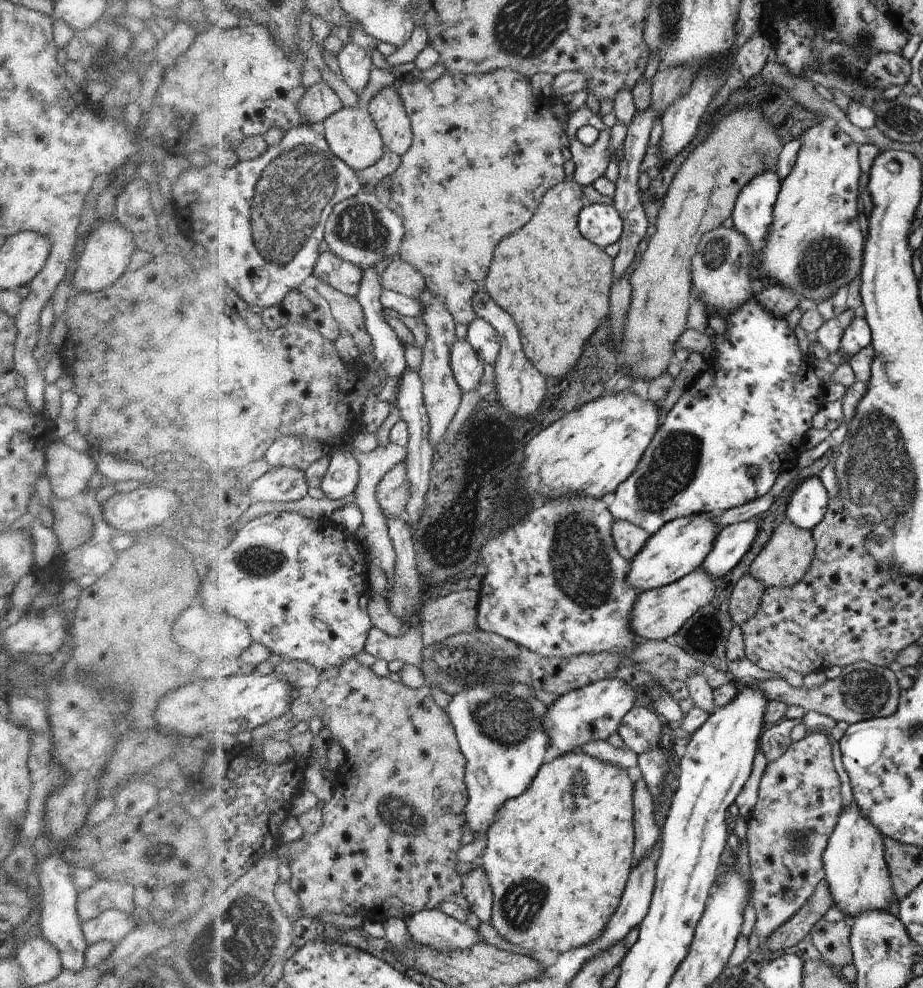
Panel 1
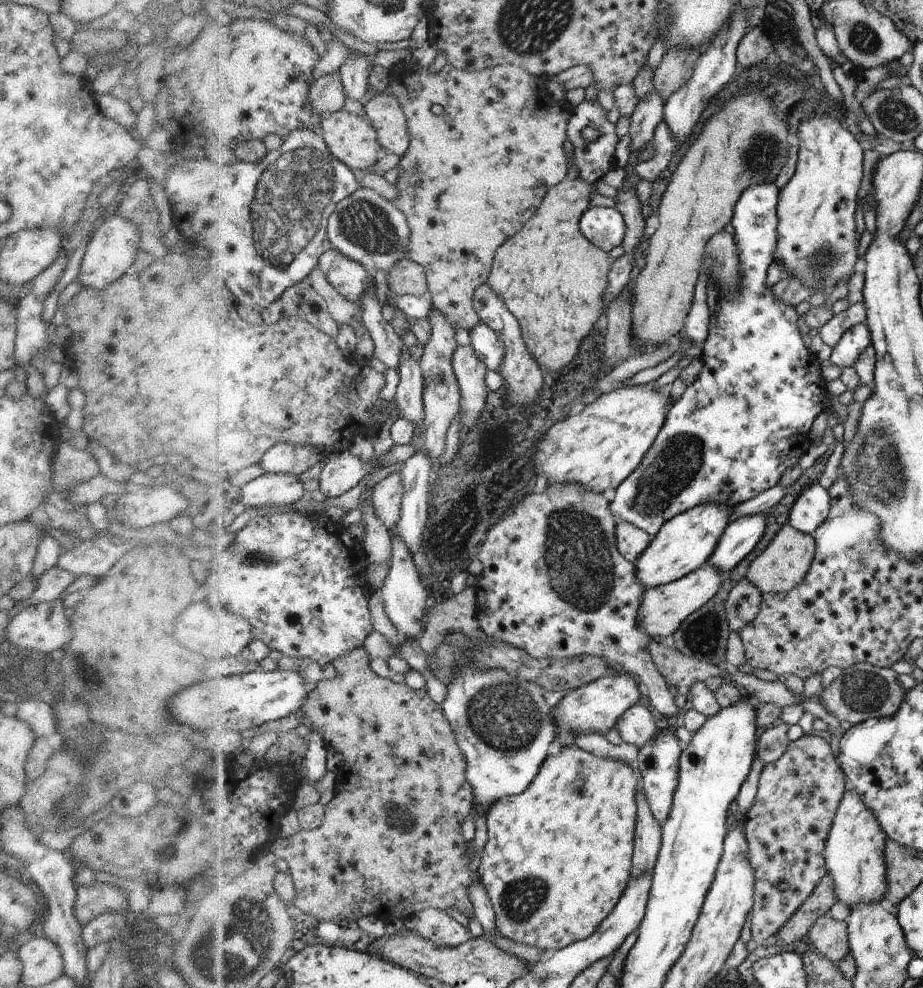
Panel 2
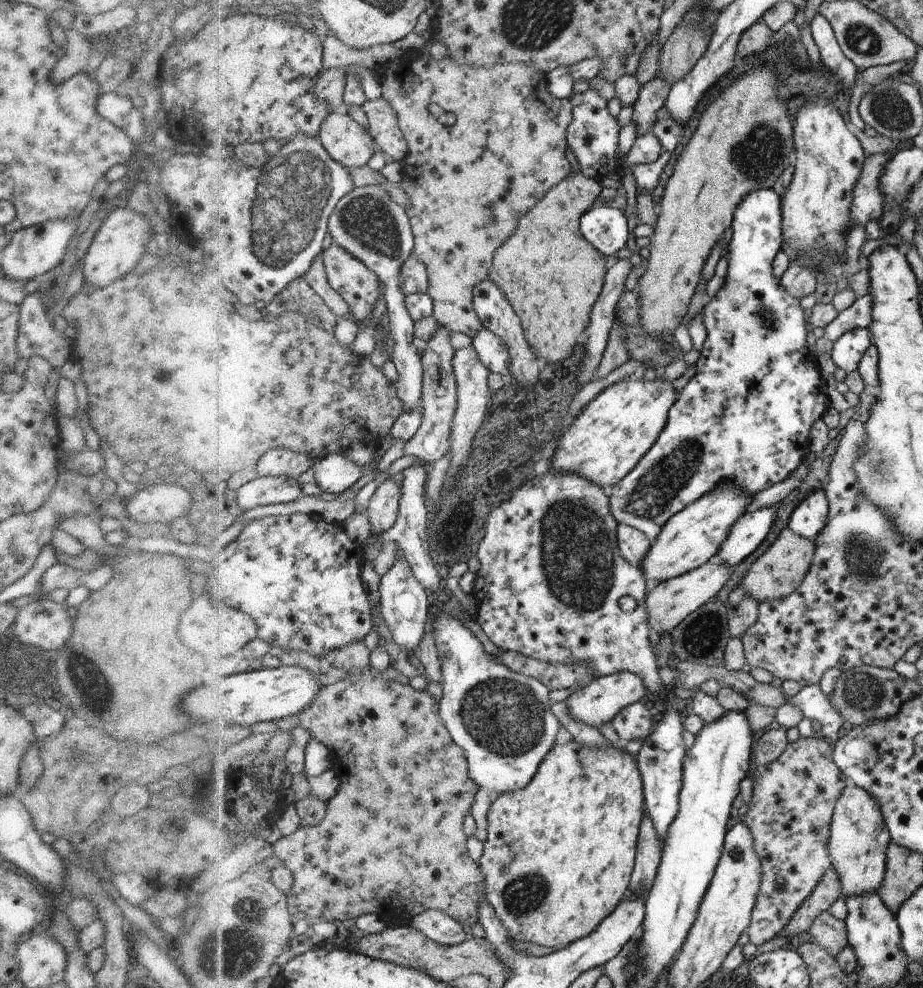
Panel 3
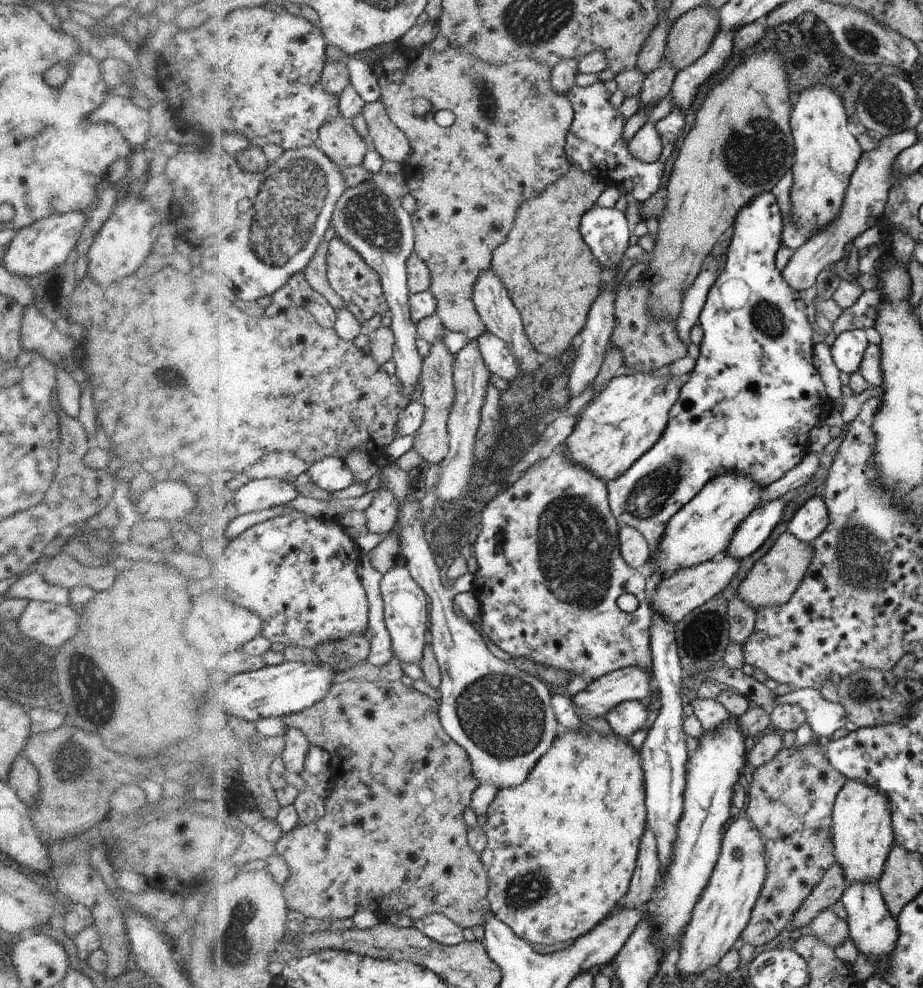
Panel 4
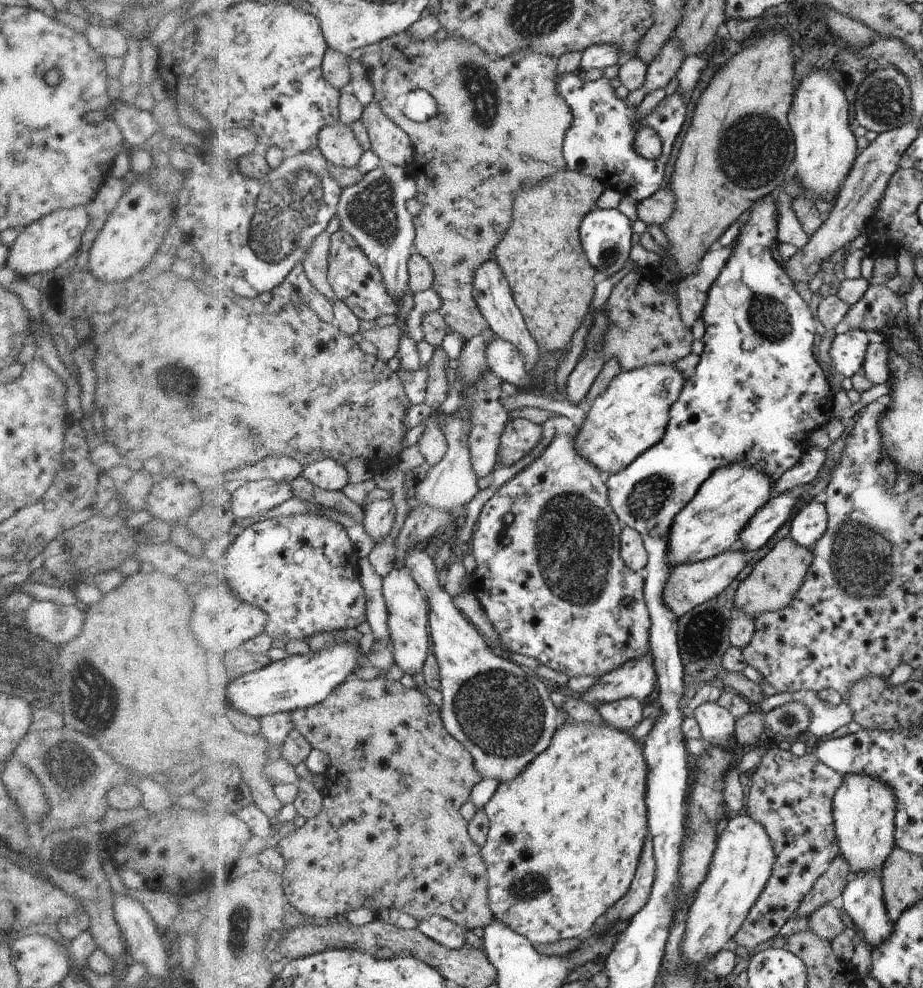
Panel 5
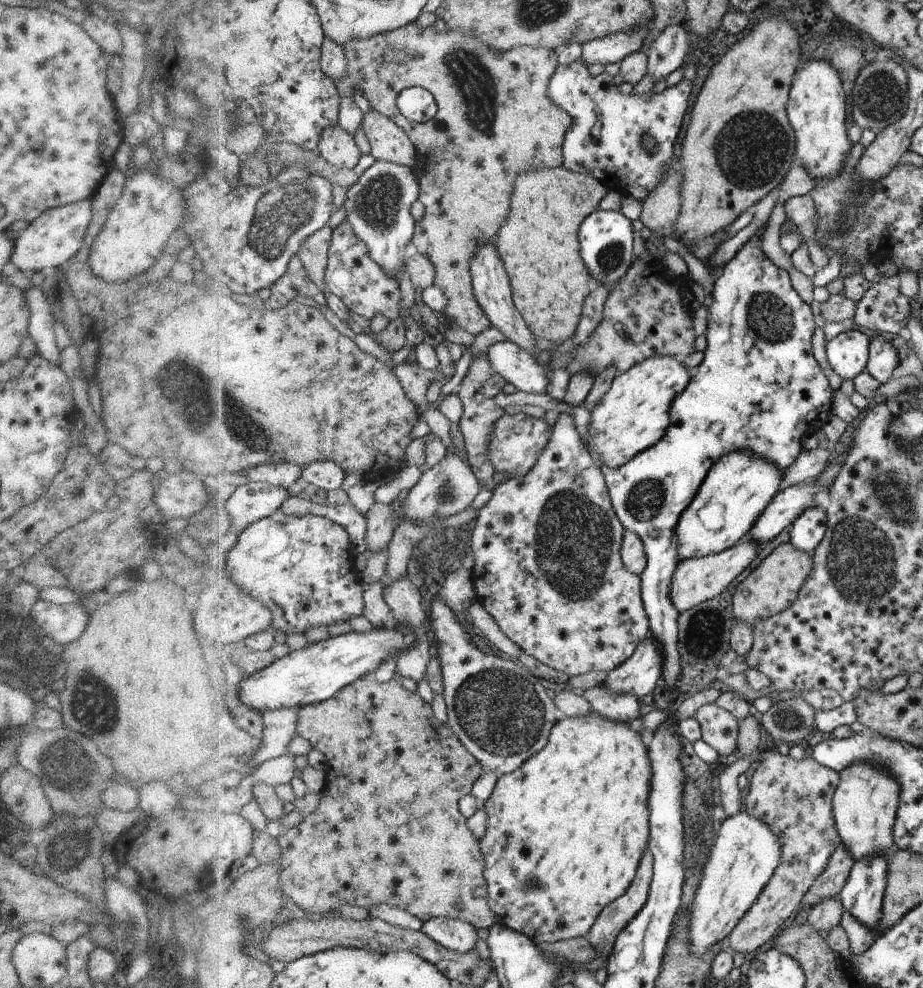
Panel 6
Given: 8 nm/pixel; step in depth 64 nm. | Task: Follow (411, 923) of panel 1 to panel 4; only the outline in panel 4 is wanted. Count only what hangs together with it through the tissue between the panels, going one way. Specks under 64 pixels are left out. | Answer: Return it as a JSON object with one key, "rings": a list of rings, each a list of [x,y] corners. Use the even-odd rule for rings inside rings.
{"rings":[[[434,913],[418,919],[415,926],[430,938],[445,945],[462,944],[465,940],[462,926],[442,913]]]}

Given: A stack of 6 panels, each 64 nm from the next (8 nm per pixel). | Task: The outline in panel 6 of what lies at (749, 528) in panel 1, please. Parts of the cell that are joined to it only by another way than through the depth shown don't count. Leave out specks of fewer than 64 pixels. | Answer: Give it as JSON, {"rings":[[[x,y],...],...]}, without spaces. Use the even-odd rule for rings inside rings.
{"rings":[[[813,482],[780,490],[749,530],[751,540],[760,545],[778,536],[786,526],[790,526],[792,521],[804,512],[804,509],[818,507],[815,497],[823,490],[827,488],[818,487]]]}

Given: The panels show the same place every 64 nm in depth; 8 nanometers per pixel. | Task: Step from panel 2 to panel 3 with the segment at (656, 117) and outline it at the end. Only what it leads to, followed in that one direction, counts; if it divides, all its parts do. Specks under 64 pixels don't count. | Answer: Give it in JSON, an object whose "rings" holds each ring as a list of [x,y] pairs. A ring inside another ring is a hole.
{"rings":[[[660,76],[642,86],[639,97],[633,104],[632,122],[635,124],[637,136],[652,132],[656,124],[656,114],[665,105],[671,86]]]}

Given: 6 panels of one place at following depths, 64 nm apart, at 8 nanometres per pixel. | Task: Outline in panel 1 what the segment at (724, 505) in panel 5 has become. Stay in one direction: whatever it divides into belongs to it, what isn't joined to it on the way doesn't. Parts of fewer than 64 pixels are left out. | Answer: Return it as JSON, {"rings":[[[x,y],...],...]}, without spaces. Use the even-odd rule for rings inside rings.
{"rings":[[[697,514],[670,521],[656,531],[644,547],[629,561],[627,582],[637,591],[664,587],[700,568],[706,555],[713,550],[718,530],[712,515]]]}

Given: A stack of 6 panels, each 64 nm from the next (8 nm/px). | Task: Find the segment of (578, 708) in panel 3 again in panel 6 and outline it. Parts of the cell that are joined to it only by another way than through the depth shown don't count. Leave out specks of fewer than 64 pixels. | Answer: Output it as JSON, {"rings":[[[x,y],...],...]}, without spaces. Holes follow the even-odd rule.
{"rings":[[[647,639],[638,646],[630,659],[608,673],[602,686],[610,693],[628,693],[647,703],[651,695],[659,690],[662,674],[663,655],[659,645],[654,640]]]}

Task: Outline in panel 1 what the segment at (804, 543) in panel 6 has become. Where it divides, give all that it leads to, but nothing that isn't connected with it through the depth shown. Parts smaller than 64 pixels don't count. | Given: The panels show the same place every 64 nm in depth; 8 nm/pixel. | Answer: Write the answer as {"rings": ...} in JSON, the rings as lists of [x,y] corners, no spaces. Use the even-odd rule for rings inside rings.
{"rings":[[[805,478],[792,492],[787,503],[787,519],[812,531],[825,518],[828,506],[826,488],[818,478]]]}

